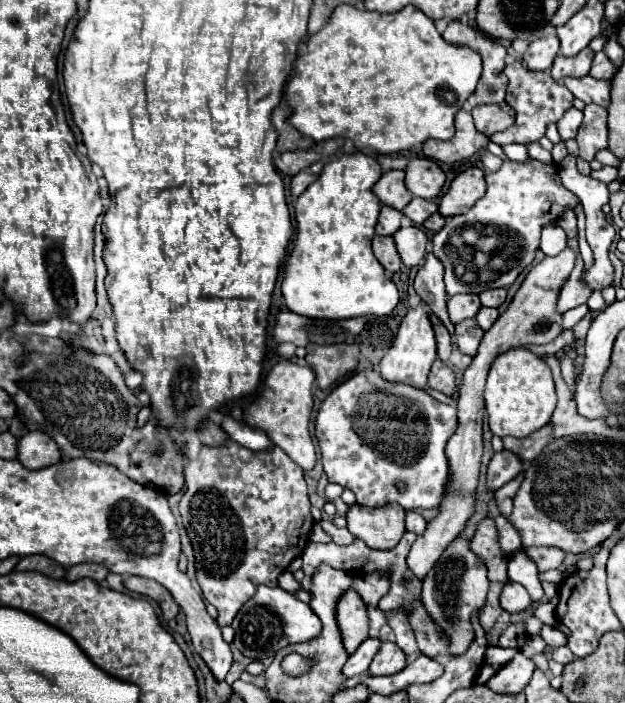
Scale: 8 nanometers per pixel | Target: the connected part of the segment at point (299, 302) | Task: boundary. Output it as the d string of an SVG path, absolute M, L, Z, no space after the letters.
M361 151L329 161L295 203L297 235L289 257L283 263L283 299L293 313L317 319L349 319L361 315L389 315L399 291L385 279L381 263L371 251L381 201L373 193L375 181L383 175L375 157Z

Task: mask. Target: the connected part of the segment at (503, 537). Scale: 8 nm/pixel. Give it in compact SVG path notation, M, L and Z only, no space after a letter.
M503 515L495 517L495 523L497 523L497 529L499 529L501 549L505 549L507 553L515 553L517 549L521 549L521 537L519 537L517 529L513 527L513 523Z

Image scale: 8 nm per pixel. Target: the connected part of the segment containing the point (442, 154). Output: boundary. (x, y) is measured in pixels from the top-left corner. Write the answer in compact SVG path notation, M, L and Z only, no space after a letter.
M463 109L455 117L455 135L449 141L429 139L423 143L423 155L441 163L455 163L471 157L487 145L487 137L473 125L473 117Z

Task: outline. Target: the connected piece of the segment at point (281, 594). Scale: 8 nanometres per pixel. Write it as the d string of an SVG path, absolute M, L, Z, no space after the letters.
M261 585L237 613L233 619L235 629L235 647L249 659L265 659L275 655L279 649L283 649L289 643L301 643L317 637L321 631L321 621L317 615L309 609L307 603L301 603L291 593L287 593L281 587L265 587Z

